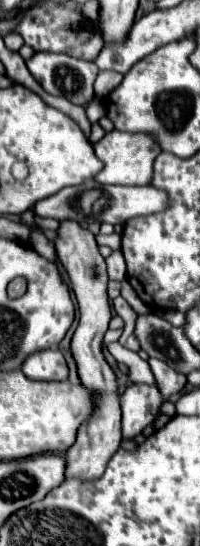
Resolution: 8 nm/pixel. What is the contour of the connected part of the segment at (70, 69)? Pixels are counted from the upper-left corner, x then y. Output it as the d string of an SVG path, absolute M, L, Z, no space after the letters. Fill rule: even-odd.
M36 52L30 60L26 60L26 66L34 80L52 96L62 96L70 100L72 104L86 106L94 98L94 80L98 76L98 66L94 62L78 60L68 54L52 54L52 52Z

